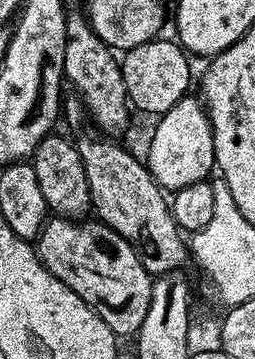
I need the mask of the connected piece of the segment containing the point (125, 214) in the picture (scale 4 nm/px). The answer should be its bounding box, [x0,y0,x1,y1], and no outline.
[76,136,191,276]

